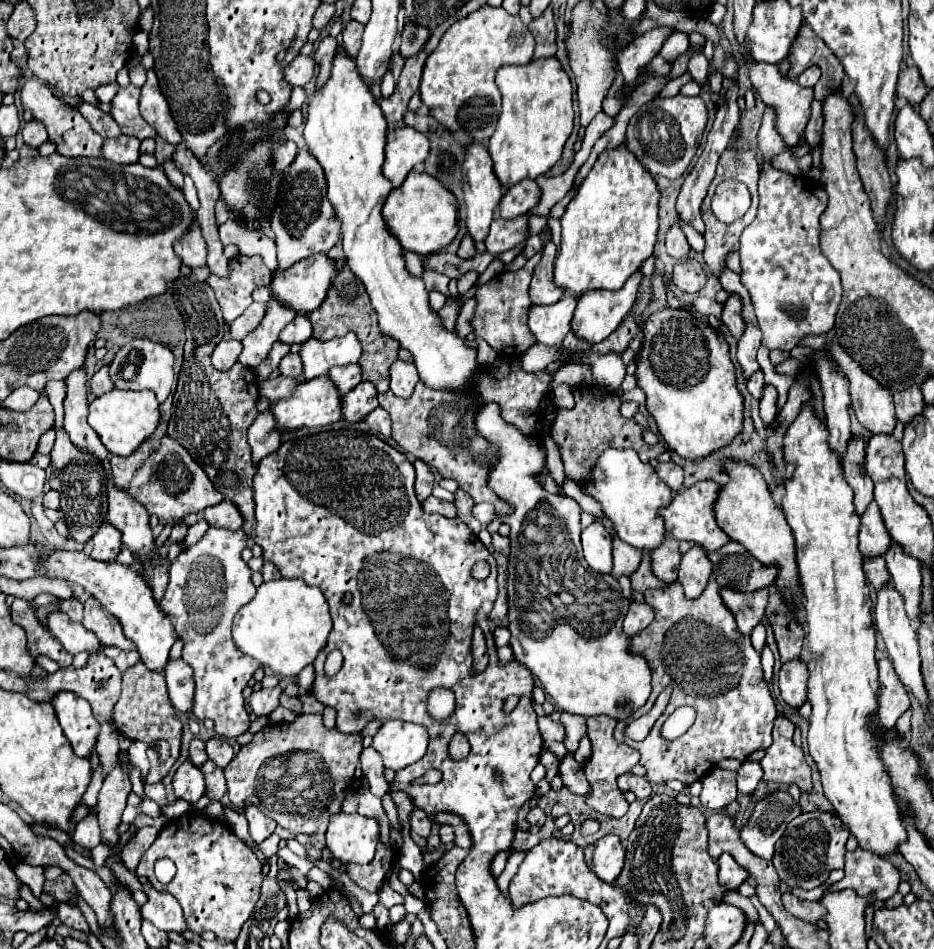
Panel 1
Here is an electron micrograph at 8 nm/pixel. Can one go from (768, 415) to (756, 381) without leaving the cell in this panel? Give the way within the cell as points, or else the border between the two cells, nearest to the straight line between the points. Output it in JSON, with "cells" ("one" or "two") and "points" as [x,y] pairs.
{"cells":"two","points":[[759,402],[762,398],[763,392],[765,392],[765,384]]}

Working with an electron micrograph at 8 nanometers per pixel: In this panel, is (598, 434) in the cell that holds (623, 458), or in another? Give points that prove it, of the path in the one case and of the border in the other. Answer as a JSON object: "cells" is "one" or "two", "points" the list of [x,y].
{"cells":"two","points":[[584,489],[591,474],[591,468],[593,468],[599,456],[608,447],[635,449],[643,462],[649,462]]}

